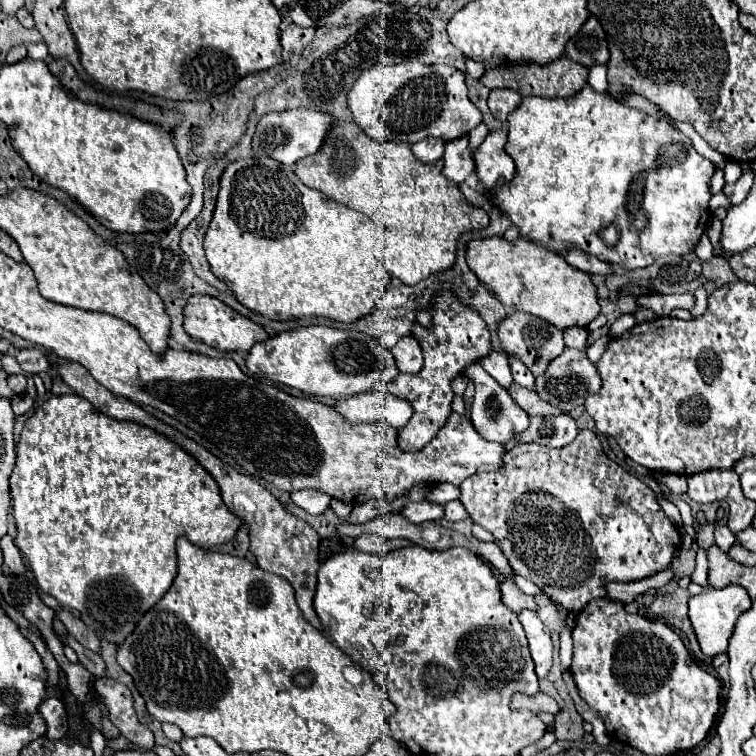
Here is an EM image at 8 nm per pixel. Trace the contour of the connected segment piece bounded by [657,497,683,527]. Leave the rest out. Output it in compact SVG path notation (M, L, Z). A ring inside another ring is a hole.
M664 497L657 498L657 500L661 505L665 515L671 520L671 522L677 527L683 526L683 521L679 509Z

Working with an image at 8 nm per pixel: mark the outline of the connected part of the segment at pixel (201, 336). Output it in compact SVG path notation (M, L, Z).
M209 295L189 297L187 307L185 307L183 327L193 339L203 341L205 345L209 345L217 351L249 351L255 343L269 339L269 335L265 333L265 329L261 325L257 325L255 321L239 315L235 309L231 309L223 301L209 297Z

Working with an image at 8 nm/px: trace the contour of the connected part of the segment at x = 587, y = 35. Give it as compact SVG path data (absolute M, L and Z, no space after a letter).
M593 15L583 23L579 33L569 39L565 55L571 61L581 63L585 67L591 67L595 63L607 63L609 49L607 49L605 31L601 29L599 21Z

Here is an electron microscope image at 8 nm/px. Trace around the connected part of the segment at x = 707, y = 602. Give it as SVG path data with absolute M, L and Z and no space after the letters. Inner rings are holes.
M727 585L723 589L707 587L703 593L693 595L689 599L689 619L691 619L691 625L697 633L697 641L701 645L701 651L707 657L727 653L729 637L735 629L735 623L737 623L739 615L743 615L749 609L751 609L751 599L747 595L747 589L743 589L741 585Z

